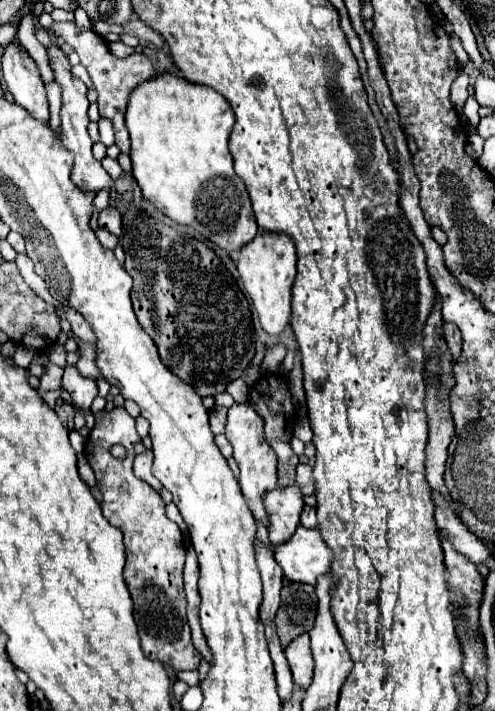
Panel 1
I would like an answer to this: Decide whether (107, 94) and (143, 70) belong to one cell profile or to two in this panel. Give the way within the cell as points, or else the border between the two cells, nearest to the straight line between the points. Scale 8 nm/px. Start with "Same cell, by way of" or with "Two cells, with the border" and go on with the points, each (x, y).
Same cell, by way of (115, 76)

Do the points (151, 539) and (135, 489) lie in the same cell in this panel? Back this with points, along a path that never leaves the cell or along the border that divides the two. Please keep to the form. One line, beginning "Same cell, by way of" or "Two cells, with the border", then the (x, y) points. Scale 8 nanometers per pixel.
Same cell, by way of (143, 515)

